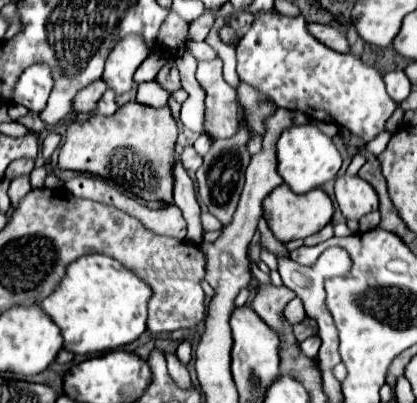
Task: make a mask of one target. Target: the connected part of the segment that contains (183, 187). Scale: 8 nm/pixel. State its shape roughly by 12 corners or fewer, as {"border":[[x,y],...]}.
{"border":[[174,166],[174,204],[186,220],[186,240],[202,242],[200,206],[194,182]]}

